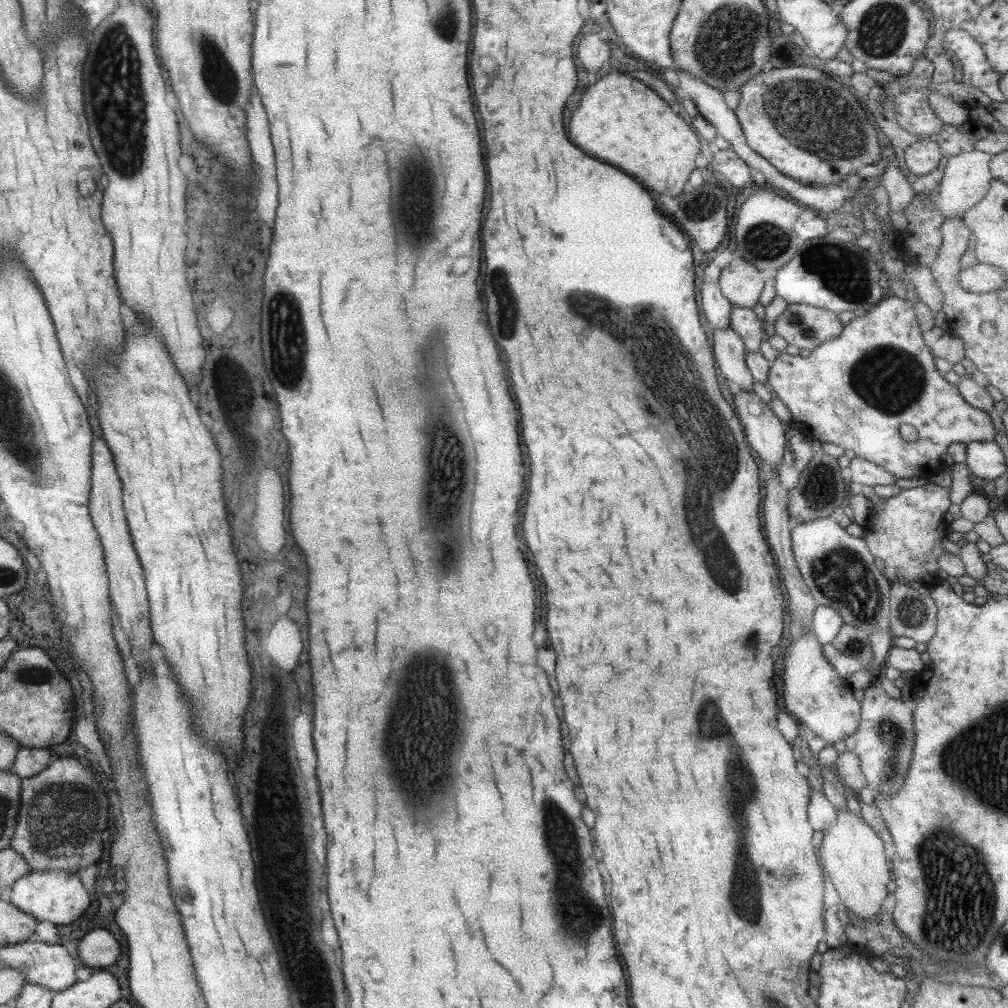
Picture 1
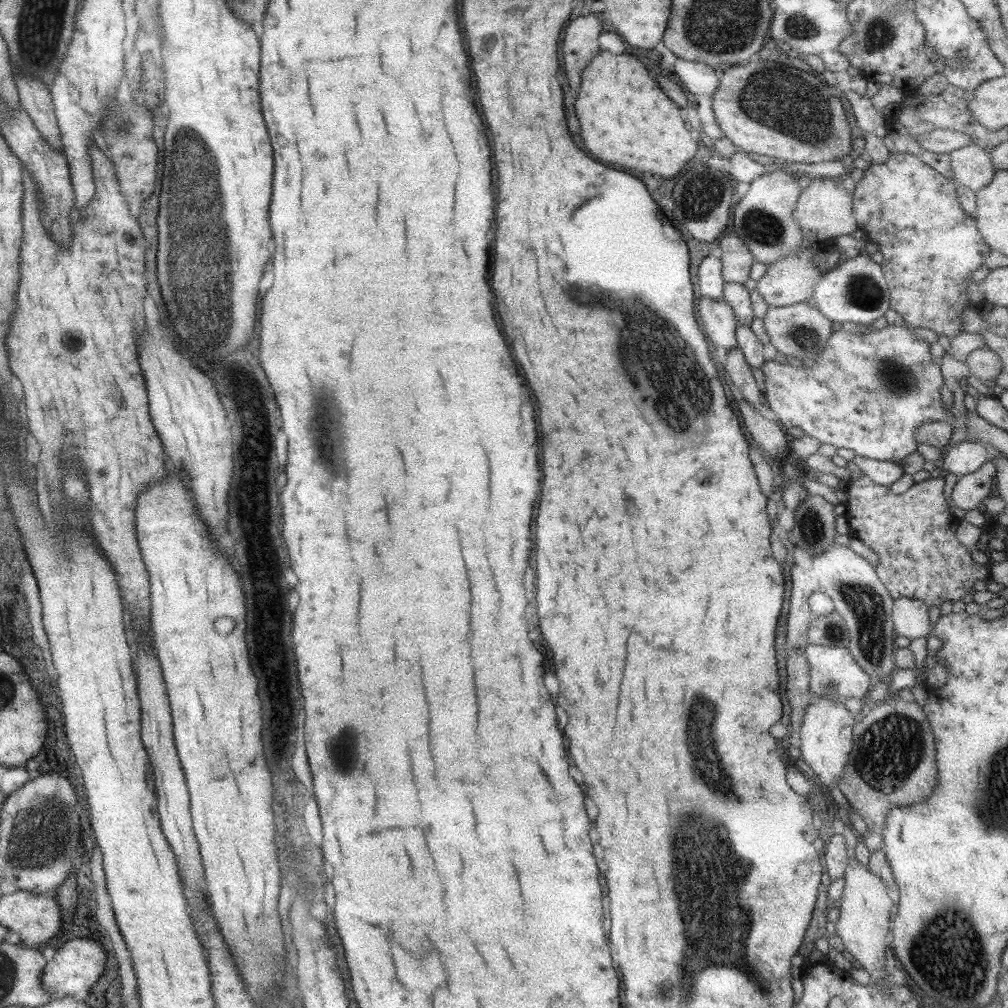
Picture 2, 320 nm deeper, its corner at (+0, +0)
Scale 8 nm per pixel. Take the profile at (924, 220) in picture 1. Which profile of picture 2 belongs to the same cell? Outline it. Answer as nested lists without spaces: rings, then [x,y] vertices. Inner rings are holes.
[[[894,152],[888,154],[884,163],[870,163],[852,192],[852,216],[857,233],[882,254],[880,265],[890,294],[888,308],[895,310],[907,326],[928,328],[948,338],[964,332],[961,311],[965,306],[973,306],[967,301],[965,290],[972,281],[971,272],[984,265],[990,251],[978,233],[974,217],[957,204],[956,187],[951,178],[934,171],[919,157]]]

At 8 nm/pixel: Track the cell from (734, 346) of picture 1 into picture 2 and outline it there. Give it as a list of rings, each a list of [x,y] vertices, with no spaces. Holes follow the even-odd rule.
[[[701,296],[697,300],[697,314],[703,324],[703,332],[715,346],[729,350],[736,345],[734,332],[738,320],[731,307],[722,298],[713,300]]]

